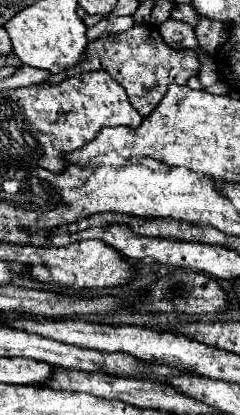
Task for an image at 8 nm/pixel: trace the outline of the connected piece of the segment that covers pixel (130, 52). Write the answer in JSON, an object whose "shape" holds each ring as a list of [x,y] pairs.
{"shape":[[[134,24],[130,30],[120,34],[110,34],[98,40],[88,42],[86,46],[86,60],[82,60],[78,66],[70,68],[68,72],[54,74],[48,78],[50,84],[58,84],[74,74],[80,72],[92,72],[92,70],[106,70],[112,74],[114,80],[126,90],[130,104],[140,112],[140,116],[148,116],[156,104],[164,98],[166,88],[170,84],[186,84],[190,76],[198,72],[198,60],[194,50],[174,50],[170,48],[156,28],[150,26],[138,26]]]}

